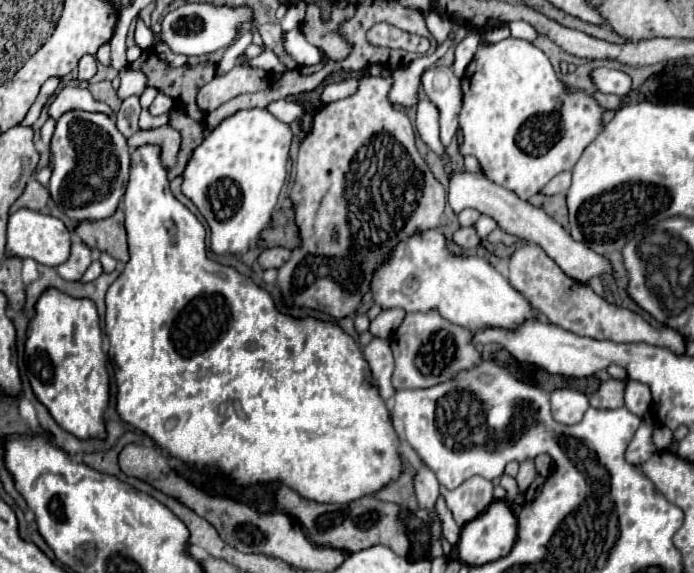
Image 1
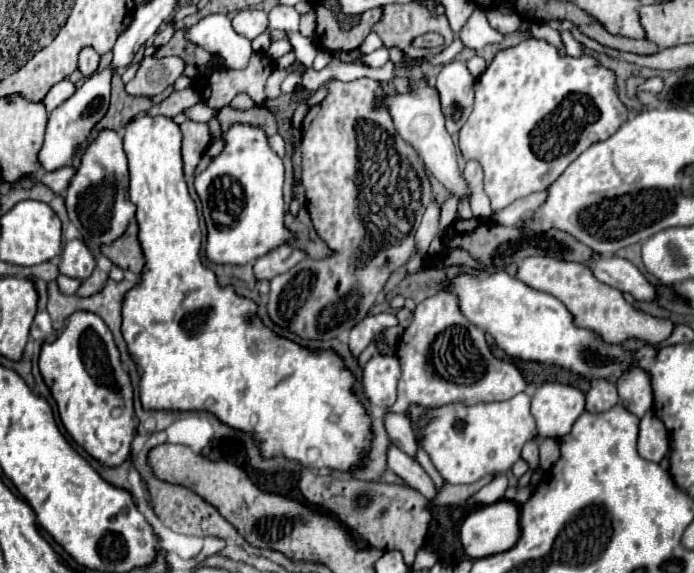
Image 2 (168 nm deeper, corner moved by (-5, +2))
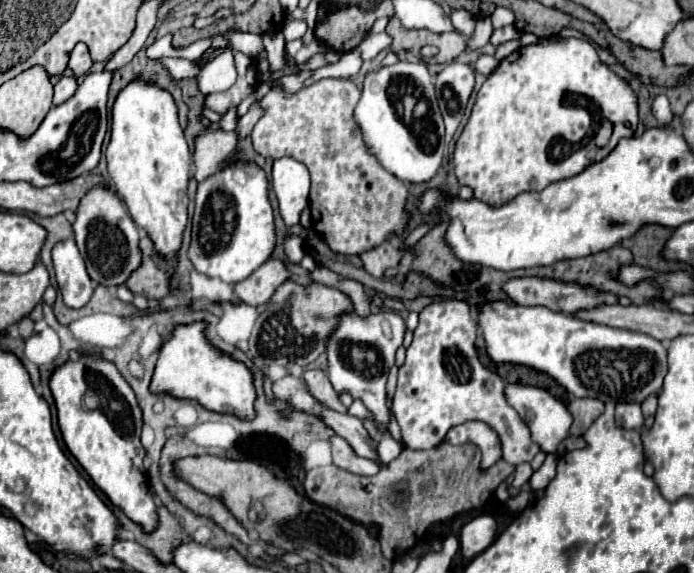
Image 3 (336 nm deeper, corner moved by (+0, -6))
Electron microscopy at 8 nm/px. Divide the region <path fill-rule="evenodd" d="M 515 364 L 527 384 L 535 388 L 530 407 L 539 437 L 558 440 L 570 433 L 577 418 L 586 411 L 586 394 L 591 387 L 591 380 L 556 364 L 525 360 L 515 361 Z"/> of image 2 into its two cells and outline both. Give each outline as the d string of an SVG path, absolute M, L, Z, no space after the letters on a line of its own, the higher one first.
M515 361L519 372L523 374L527 384L535 388L547 382L557 382L577 387L587 394L591 387L591 380L578 375L574 371L557 366L556 364L543 364L536 361Z
M547 382L533 389L530 407L539 437L558 440L570 433L577 418L586 411L586 394L571 385Z

